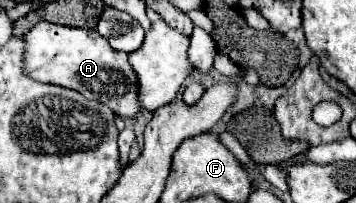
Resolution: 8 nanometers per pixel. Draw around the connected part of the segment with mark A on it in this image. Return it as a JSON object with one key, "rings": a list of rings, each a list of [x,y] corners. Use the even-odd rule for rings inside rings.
{"rings":[[[40,21],[22,37],[22,41],[22,69],[30,79],[80,91],[86,99],[96,99],[108,105],[116,115],[136,117],[140,113],[136,75],[128,63],[128,55],[114,51],[96,29],[74,29]]]}

